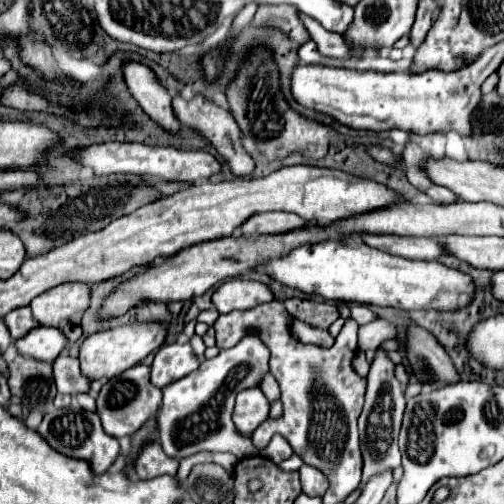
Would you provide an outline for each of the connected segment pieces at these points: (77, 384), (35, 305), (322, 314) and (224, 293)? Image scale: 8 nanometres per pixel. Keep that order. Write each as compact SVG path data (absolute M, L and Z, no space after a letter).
M61 355L53 363L53 371L55 371L55 385L59 393L67 393L67 395L89 393L89 379L81 373L79 359Z
M63 283L35 297L31 301L31 309L41 325L59 327L61 321L69 321L73 315L85 313L89 297L91 287L87 283Z
M295 297L295 299L285 299L283 305L293 317L307 321L321 329L329 329L329 325L341 317L337 305L333 305L333 303L319 303L313 299Z
M229 279L213 293L213 303L219 313L231 313L235 309L251 309L273 299L267 285L259 281Z

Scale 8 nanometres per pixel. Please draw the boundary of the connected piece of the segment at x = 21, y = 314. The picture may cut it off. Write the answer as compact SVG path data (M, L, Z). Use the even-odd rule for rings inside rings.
M29 307L11 311L11 313L5 317L5 325L7 325L7 329L9 329L9 333L11 333L11 337L13 337L15 341L21 339L21 337L25 337L31 329L39 327L39 323L33 319Z

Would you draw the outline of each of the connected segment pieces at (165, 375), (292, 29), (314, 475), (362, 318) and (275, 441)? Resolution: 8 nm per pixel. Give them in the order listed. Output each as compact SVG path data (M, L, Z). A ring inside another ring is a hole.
M171 343L163 345L151 365L151 383L159 389L167 387L173 381L183 379L199 367L199 359L193 353L189 343Z
M261 5L253 17L253 25L279 27L281 31L285 31L289 35L291 41L295 41L299 45L303 45L311 39L311 35L307 33L307 29L303 27L303 23L299 19L297 7L291 7L291 5L265 5L265 7Z
M303 465L303 467L301 467L301 487L303 487L305 495L315 497L315 495L323 495L323 493L327 491L329 481L327 481L327 477L325 477L321 471L317 471L315 467Z
M355 303L355 305L351 307L351 315L353 315L353 319L355 319L359 325L365 325L365 323L371 323L371 321L377 319L377 315L375 315L367 305L359 305L359 303Z
M273 435L273 439L269 441L267 449L261 451L261 455L271 459L273 463L281 463L281 461L285 461L293 455L293 449L291 449L291 445L287 443L287 439L283 435Z

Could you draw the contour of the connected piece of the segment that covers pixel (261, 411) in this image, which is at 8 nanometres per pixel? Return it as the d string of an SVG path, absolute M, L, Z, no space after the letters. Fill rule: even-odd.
M259 387L241 391L233 409L233 423L243 433L253 433L269 417L269 403Z

